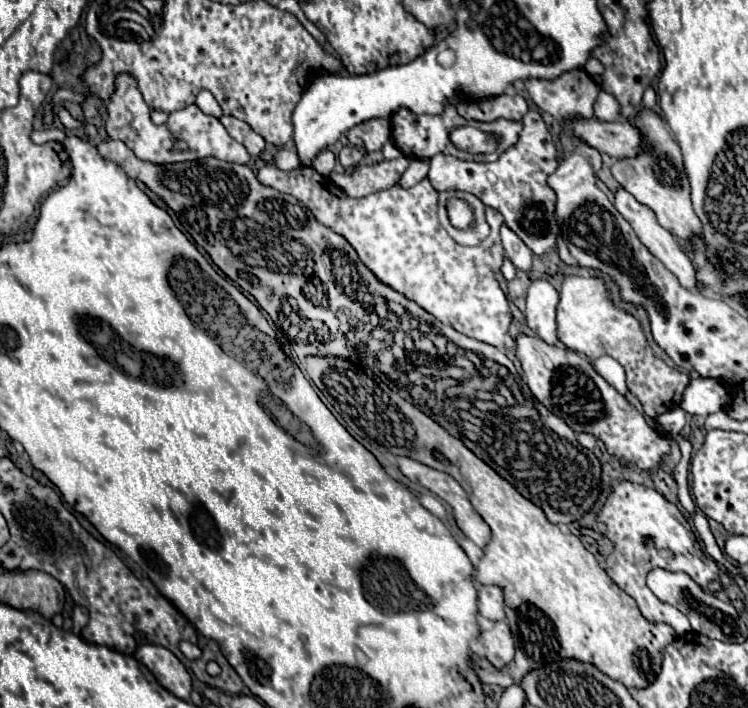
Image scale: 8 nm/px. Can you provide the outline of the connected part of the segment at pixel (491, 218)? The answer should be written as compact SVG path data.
M486 206L486 220L488 220L488 224L490 224L490 234L492 234L492 232L498 232L500 226L504 224L502 214L500 214L498 210L490 208L490 206Z

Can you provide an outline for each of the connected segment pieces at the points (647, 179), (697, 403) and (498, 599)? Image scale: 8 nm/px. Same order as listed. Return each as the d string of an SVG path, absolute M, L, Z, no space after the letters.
M640 108L636 118L632 120L634 126L638 126L644 134L644 152L636 158L624 158L616 160L612 166L612 176L620 182L624 190L628 190L640 204L648 206L654 214L660 226L664 226L678 244L692 254L692 238L702 238L702 224L692 208L690 200L690 180L686 176L686 168L682 164L682 152L678 144L668 136L664 122L658 118L656 112Z
M694 378L680 402L680 406L692 412L718 412L724 410L726 404L732 402L732 396L724 384L714 378Z
M478 586L478 612L488 620L504 620L504 598L498 586Z

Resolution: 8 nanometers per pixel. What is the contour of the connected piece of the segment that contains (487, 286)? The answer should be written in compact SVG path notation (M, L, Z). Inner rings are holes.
M266 164L258 172L258 180L302 200L318 222L342 234L354 246L360 260L384 284L414 300L440 322L496 348L514 348L516 342L508 334L512 320L510 306L496 280L496 272L500 272L504 260L504 248L494 246L494 242L488 244L488 252L482 244L460 246L442 230L438 220L438 192L428 178L412 188L396 184L364 198L346 196L312 166L282 172L274 164Z

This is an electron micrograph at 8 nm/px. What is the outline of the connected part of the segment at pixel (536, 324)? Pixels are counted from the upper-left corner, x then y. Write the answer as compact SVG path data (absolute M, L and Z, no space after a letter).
M546 280L532 282L526 296L526 320L528 328L542 338L546 344L558 344L558 324L556 324L558 292Z

